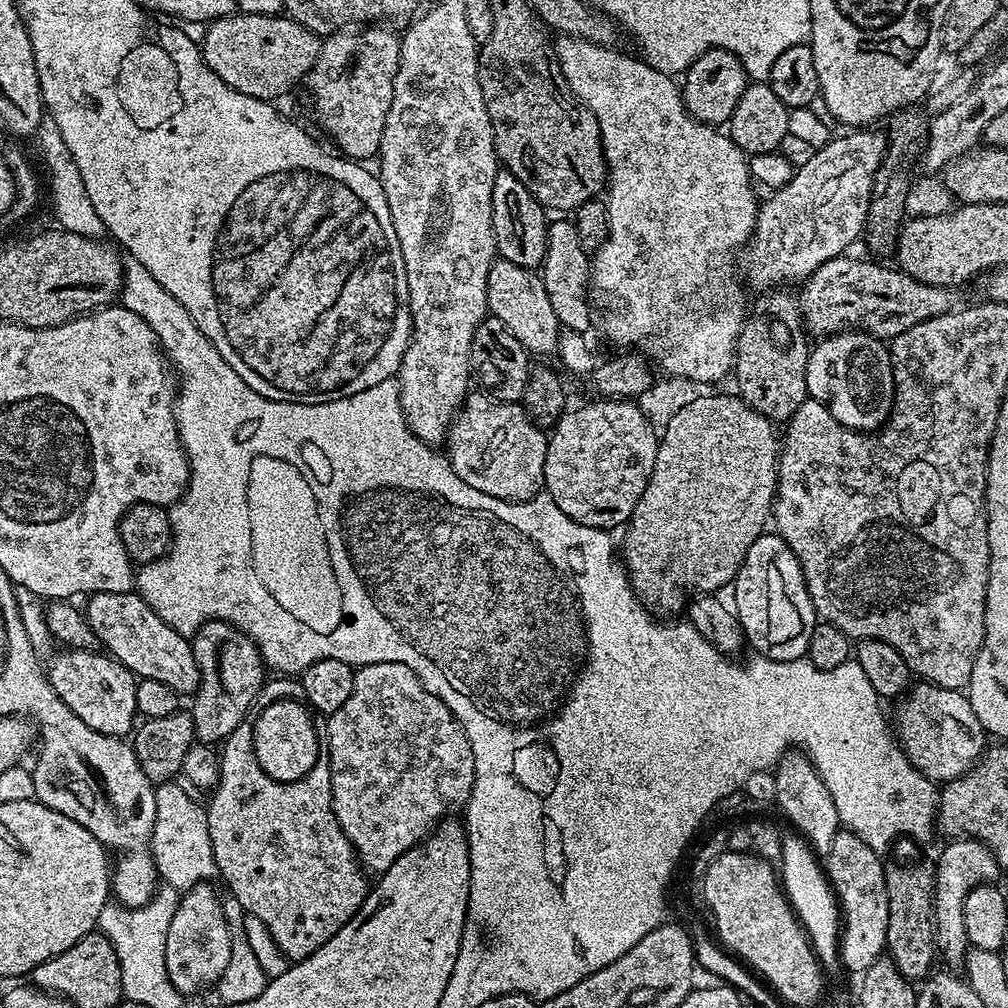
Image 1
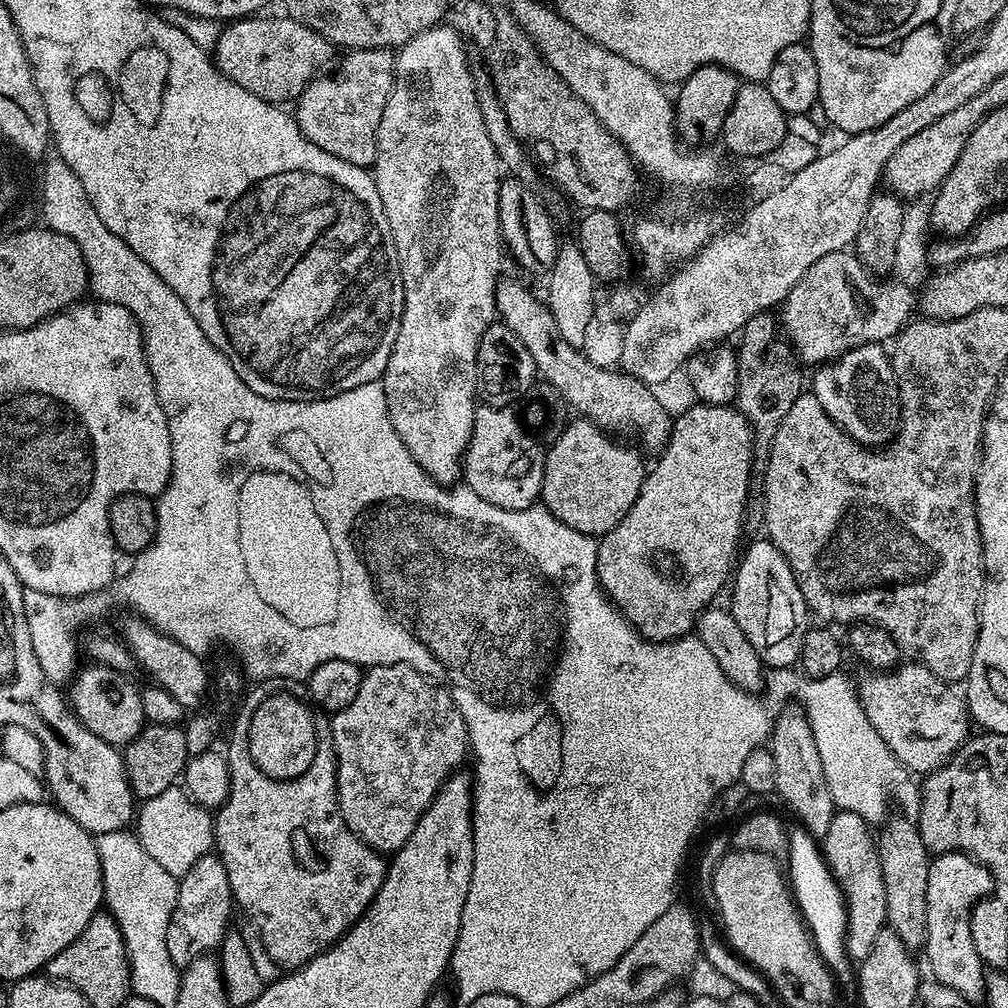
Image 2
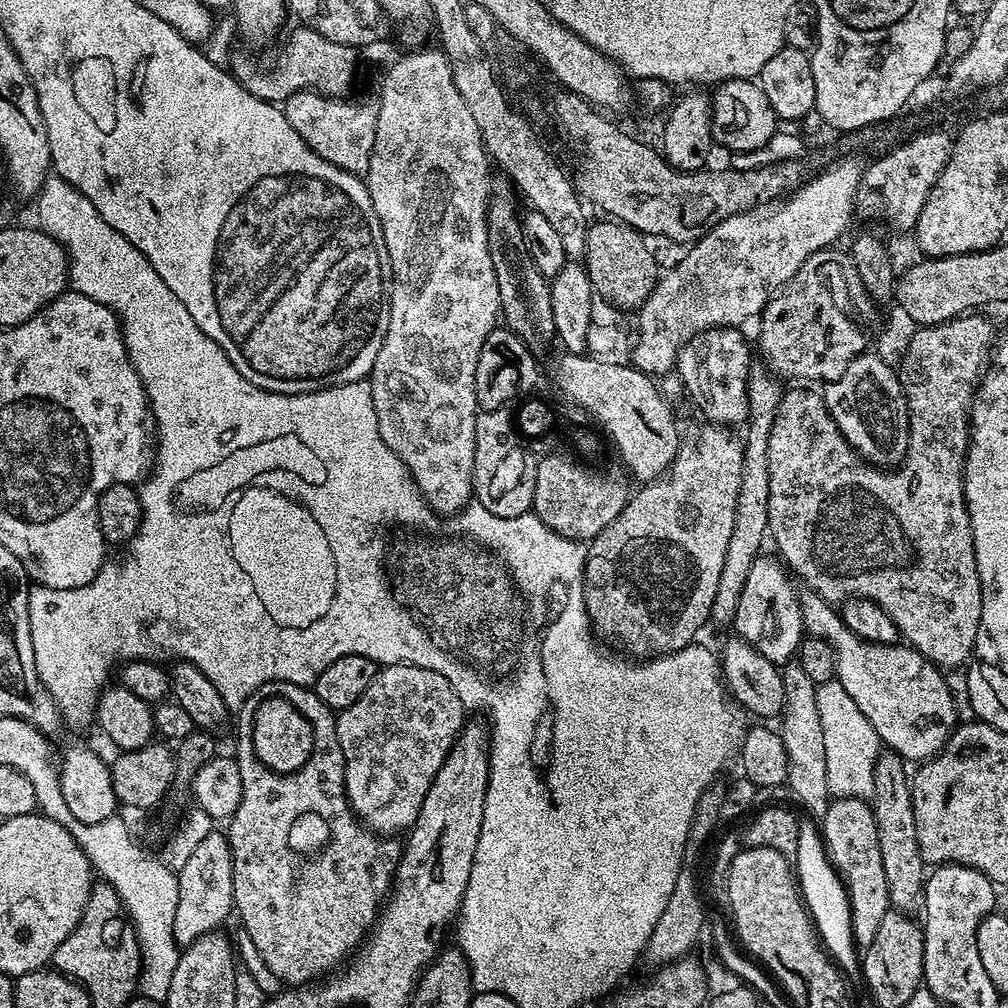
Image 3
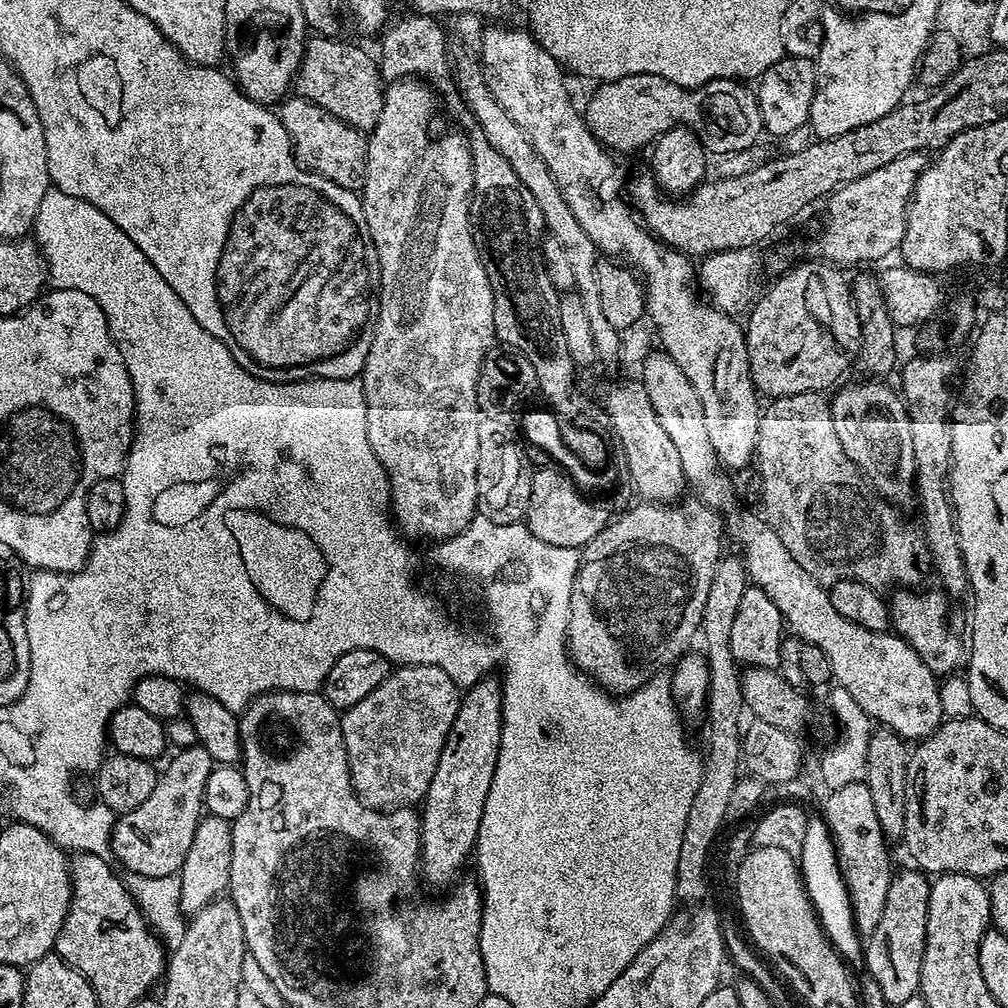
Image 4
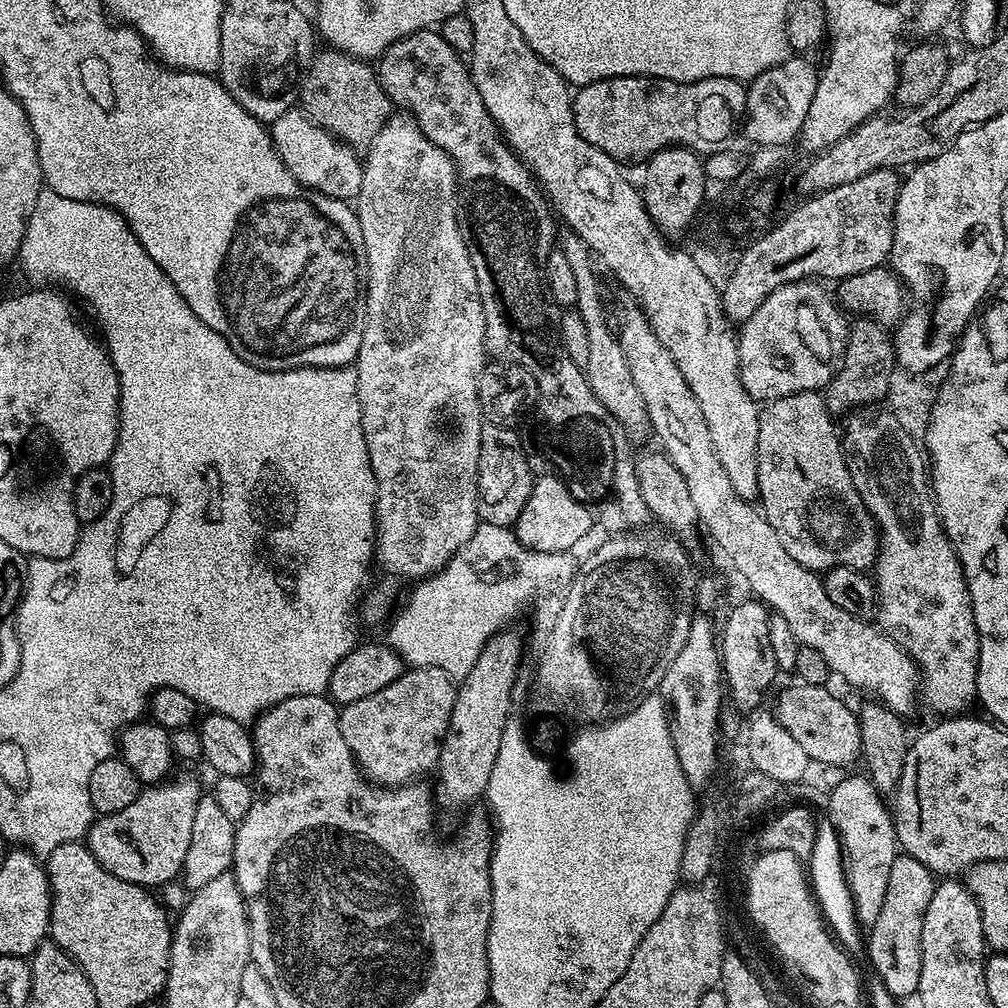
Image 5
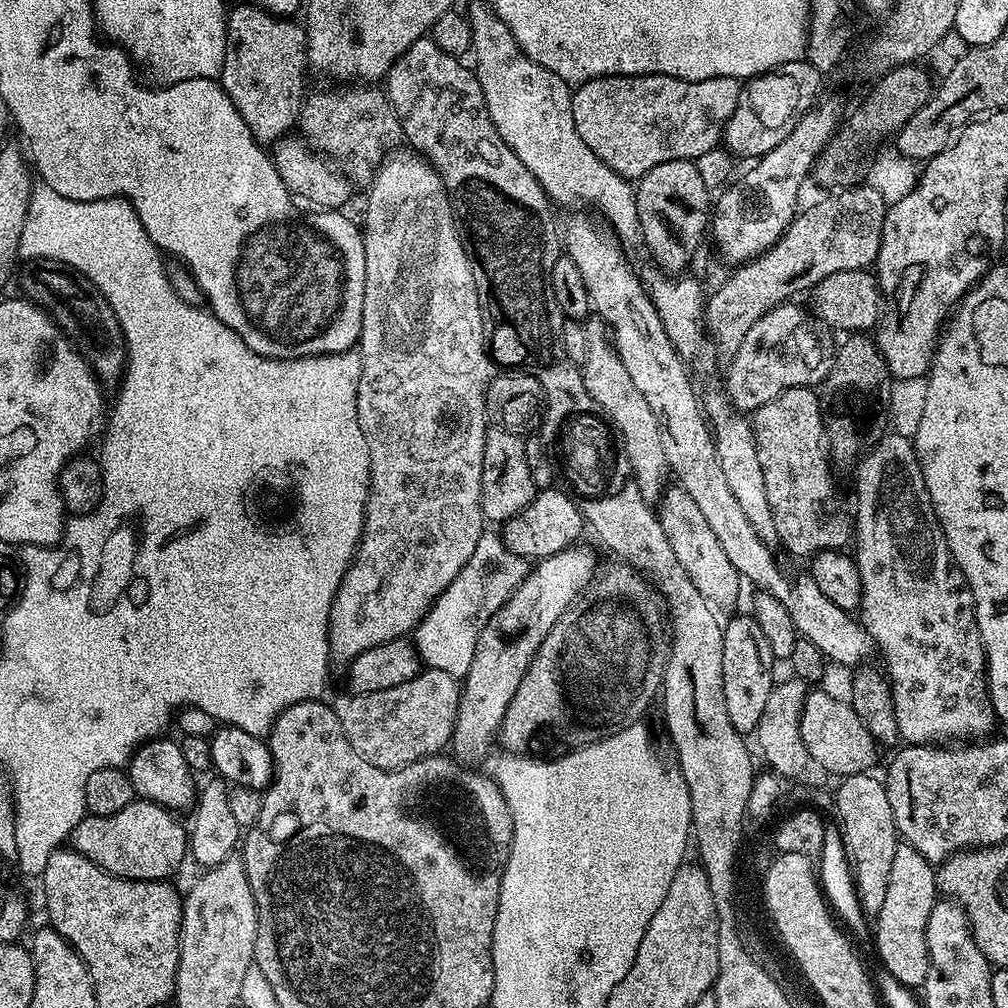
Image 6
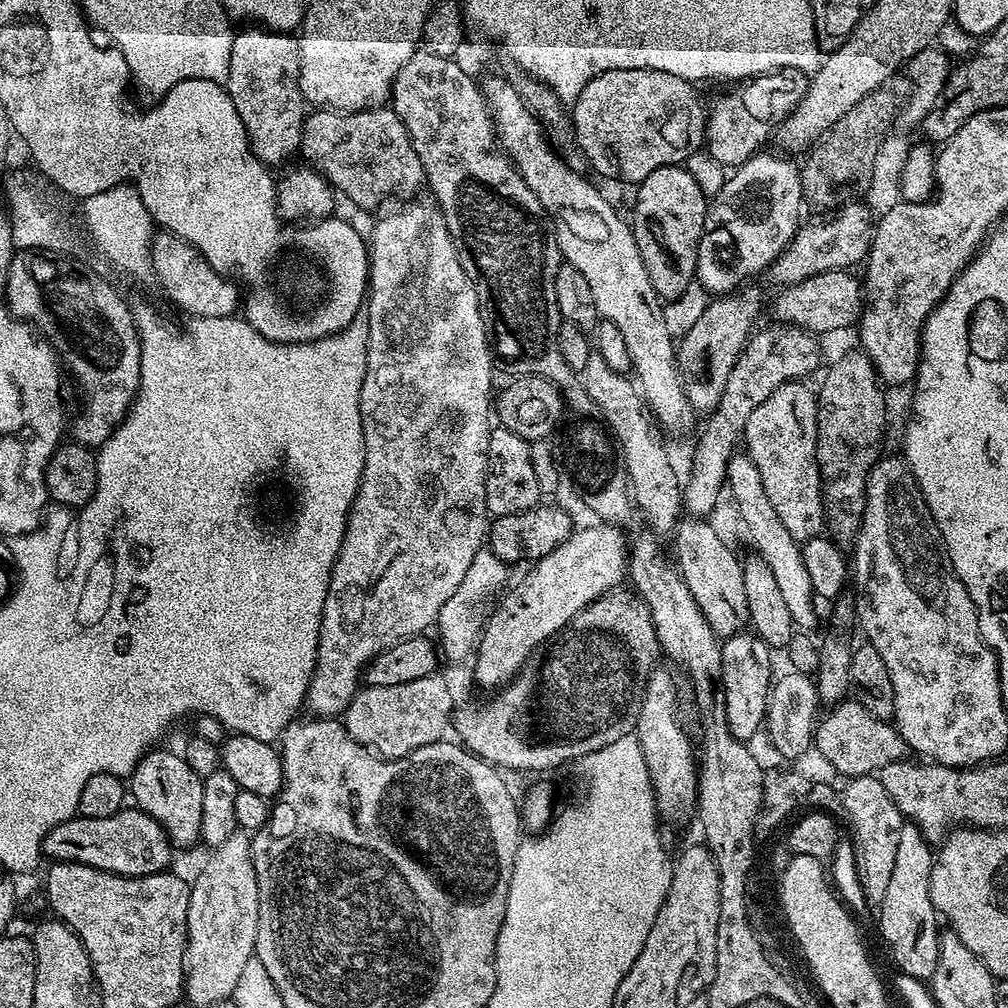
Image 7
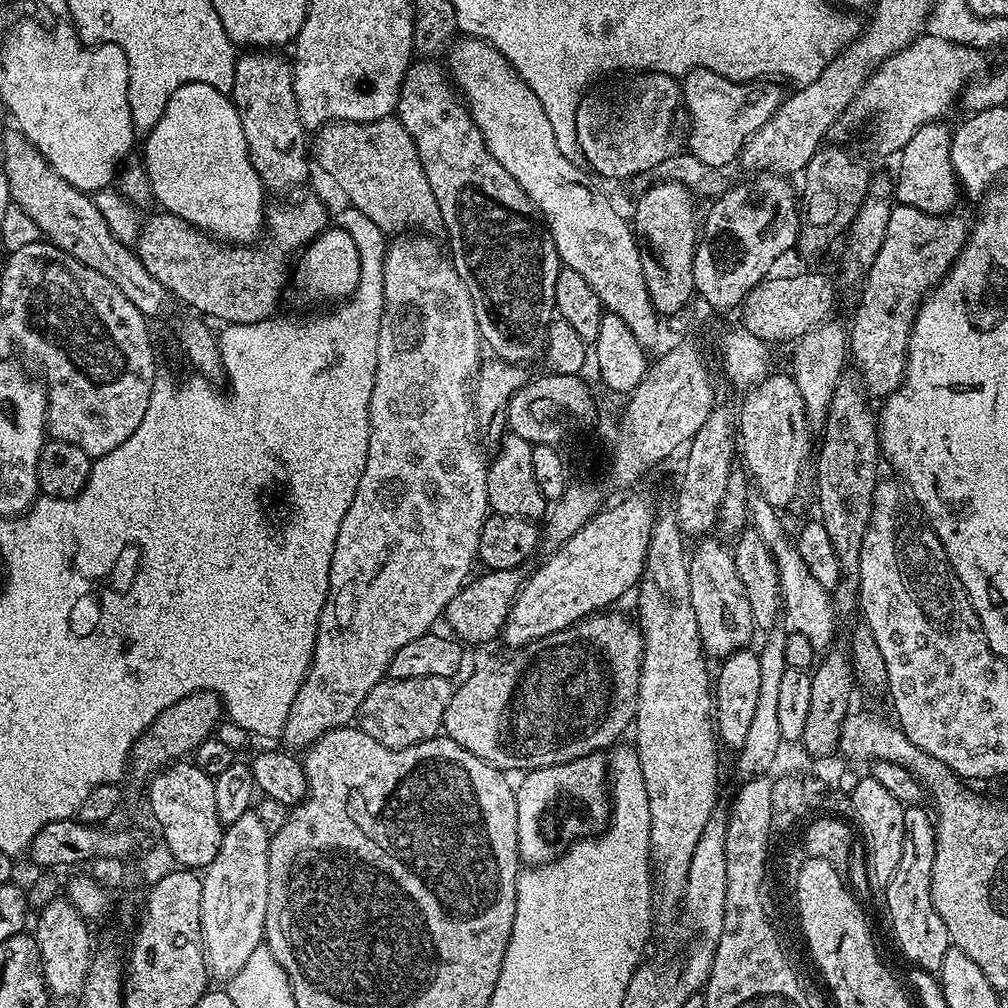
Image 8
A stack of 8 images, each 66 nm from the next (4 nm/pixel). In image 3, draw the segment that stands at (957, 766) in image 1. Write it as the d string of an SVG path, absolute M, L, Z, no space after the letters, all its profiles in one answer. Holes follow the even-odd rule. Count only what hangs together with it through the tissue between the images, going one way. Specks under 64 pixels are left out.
M816 592L800 596L804 631L830 644L836 659L836 679L866 714L881 745L897 752L905 762L923 762L937 756L958 726L956 700L944 681L945 673L915 648L895 644L869 644L842 622L839 611Z

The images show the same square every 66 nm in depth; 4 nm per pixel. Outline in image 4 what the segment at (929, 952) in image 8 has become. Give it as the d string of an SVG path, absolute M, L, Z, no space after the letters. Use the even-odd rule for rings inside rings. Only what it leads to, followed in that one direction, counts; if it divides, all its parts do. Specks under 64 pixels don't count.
M908 866L905 872L897 871L890 882L890 890L886 890L886 907L882 910L882 918L863 945L866 971L878 982L882 998L888 1006L903 1006L920 991L931 889L929 877L919 868Z

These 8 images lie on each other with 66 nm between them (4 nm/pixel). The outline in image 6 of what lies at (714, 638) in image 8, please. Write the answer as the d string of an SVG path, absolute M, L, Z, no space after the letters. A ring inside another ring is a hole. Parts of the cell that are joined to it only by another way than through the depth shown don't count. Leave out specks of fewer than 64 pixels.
M681 486L665 487L664 494L658 501L658 527L666 530L670 538L670 550L674 550L678 562L682 562L686 574L694 582L702 598L716 606L732 604L739 598L742 577L736 571L734 562L726 558L726 550L722 550L717 535L686 489Z

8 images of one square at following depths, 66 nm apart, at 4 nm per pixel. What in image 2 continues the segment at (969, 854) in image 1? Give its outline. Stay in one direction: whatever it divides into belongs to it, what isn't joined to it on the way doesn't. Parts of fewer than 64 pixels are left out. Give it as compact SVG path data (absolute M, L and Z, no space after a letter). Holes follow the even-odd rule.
M941 852L931 857L926 882L926 938L922 949L928 955L932 980L954 990L966 1002L983 1001L986 965L974 950L970 914L979 900L993 895L992 872L965 852Z

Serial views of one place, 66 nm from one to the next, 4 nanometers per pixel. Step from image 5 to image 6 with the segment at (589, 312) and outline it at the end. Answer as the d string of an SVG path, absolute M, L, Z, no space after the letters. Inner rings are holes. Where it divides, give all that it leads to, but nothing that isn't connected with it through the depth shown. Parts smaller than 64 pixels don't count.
M595 314L591 315L585 321L584 333L586 334L586 362L582 366L584 388L590 394L590 398L598 402L601 413L614 425L623 455L630 458L632 476L638 482L638 490L642 490L642 498L649 502L659 501L669 483L668 476L670 478L670 467L664 449L664 434L659 420L650 410L649 403L643 398L641 391L634 386L629 371L622 366L622 360L611 342L604 320Z

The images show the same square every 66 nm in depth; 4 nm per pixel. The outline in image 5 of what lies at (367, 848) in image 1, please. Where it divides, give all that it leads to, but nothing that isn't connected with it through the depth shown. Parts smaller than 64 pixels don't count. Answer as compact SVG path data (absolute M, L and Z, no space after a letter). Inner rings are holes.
M412 668L406 670L390 686L370 694L370 698L358 698L358 702L340 708L342 738L350 746L363 771L381 786L411 784L424 778L428 771L440 763L440 747L452 721L458 684L446 670L441 668Z

